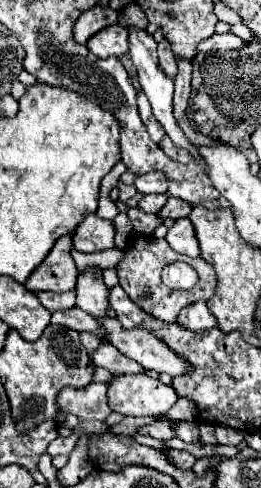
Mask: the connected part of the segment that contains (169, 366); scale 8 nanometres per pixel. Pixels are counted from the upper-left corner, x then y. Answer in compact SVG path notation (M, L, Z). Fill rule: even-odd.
M106 316L104 328L112 338L112 344L128 358L142 364L146 370L154 370L160 374L170 376L186 376L192 372L192 364L188 360L182 360L170 346L166 346L162 340L152 336L148 330L134 328L124 330L120 322L112 316Z

